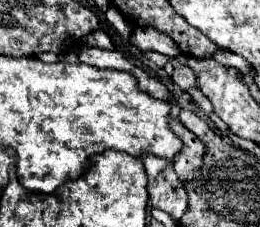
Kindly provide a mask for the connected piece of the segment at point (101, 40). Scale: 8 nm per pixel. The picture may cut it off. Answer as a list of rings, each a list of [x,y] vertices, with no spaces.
[[[93,31],[93,33],[85,39],[85,43],[87,43],[89,47],[97,47],[97,49],[109,49],[109,51],[115,49],[113,43],[111,43],[111,39],[109,39],[103,31]]]

